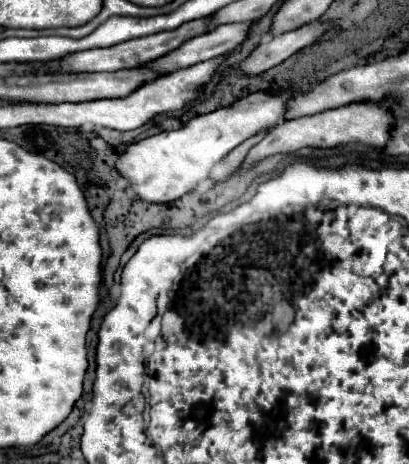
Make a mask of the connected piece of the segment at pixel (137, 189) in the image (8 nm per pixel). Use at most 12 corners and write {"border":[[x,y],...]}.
{"border":[[255,92],[129,144],[115,170],[137,200],[169,204],[291,96]]}

